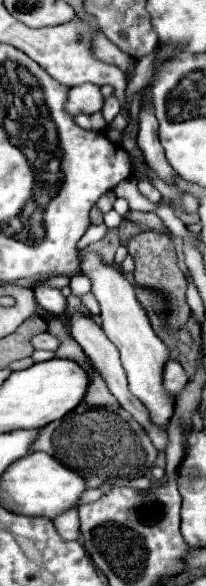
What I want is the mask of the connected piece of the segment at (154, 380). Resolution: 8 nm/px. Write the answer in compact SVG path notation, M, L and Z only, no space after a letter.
M87 254L83 260L83 274L91 278L93 288L91 292L95 294L99 306L101 306L101 320L103 320L103 330L107 338L117 346L121 352L121 362L129 378L129 390L133 396L137 396L145 408L149 410L151 422L159 428L165 428L169 424L169 418L173 416L175 400L163 386L163 368L167 364L169 348L155 336L149 318L141 304L135 298L135 288L133 284L121 274L117 266L107 266L101 262L97 254Z

